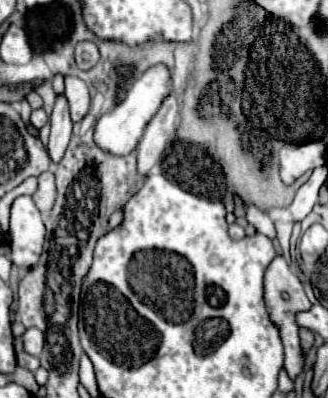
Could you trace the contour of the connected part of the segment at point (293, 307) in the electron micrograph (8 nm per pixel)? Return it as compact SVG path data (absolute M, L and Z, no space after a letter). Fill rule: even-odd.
M276 256L264 274L264 302L266 302L266 310L272 322L276 322L278 330L280 330L280 338L284 344L284 368L288 372L288 376L294 380L302 368L304 368L304 358L302 358L302 350L300 350L300 340L298 340L298 324L296 324L296 314L298 312L306 312L310 310L310 300L306 298L304 286L298 280L298 276L290 270L288 262L282 256Z

